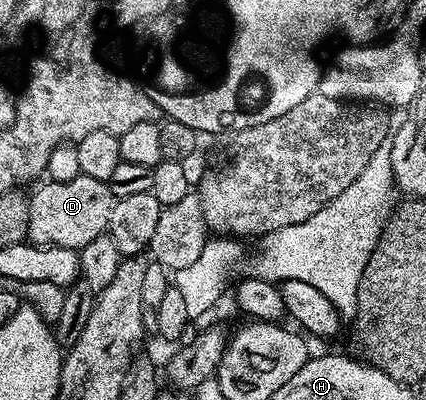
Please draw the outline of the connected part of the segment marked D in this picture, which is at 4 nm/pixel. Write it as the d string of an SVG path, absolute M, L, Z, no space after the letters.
M86 176L71 178L71 182L49 180L29 196L29 235L32 243L43 247L63 246L80 250L87 242L108 232L108 223L115 199L108 183Z

